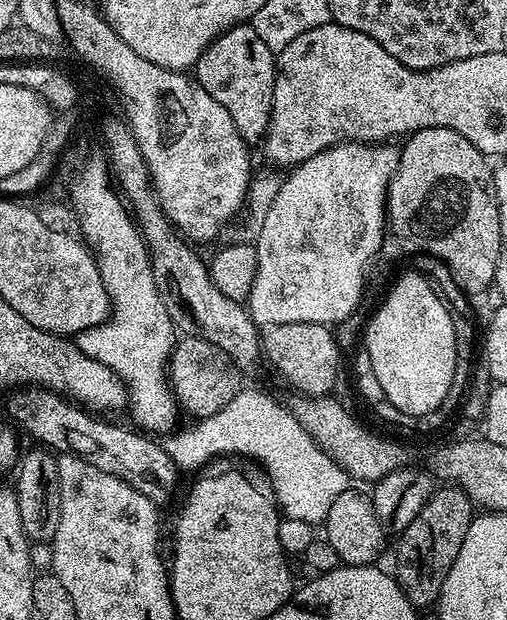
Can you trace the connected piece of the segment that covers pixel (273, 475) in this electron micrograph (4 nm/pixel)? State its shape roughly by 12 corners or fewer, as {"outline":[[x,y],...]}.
{"outline":[[240,388],[162,439],[180,471],[263,465],[286,517],[326,523],[349,475],[288,407]]}

